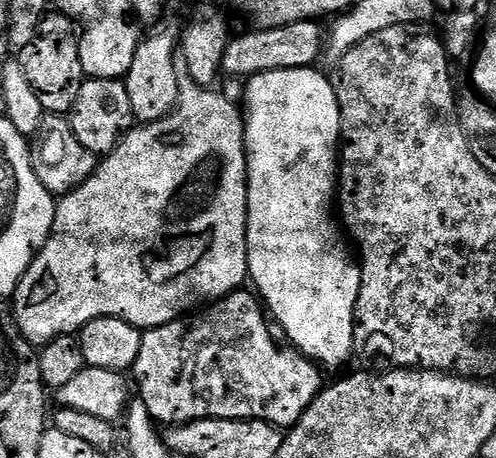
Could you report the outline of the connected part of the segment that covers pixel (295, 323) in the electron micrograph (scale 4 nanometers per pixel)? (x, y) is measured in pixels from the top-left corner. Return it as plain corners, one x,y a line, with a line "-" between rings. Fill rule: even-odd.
310,68
307,70
276,70
275,72
263,72
262,74
256,74
254,78
248,79
244,83
245,86
245,102
249,107
244,107
243,117
245,119
245,173
249,175
249,187
247,188
247,200
249,201
249,215
247,216
247,248
249,249
249,278
251,282
254,282
256,293
259,295
260,301
263,303
264,309
275,320
283,326
288,341
292,343
296,349
300,350
302,354
307,358
313,359
314,362
320,364
322,367
328,368
328,366
341,366
349,358
349,353
355,350
353,344
353,313
355,312
355,304
357,303
357,297
359,296
359,288
361,287
361,268
356,261
353,262
345,255
345,250
341,247
339,239
333,235
333,226
329,223
329,213
334,213
335,210
335,195
339,190
339,143
341,141
341,113
339,112
339,104
337,103
337,97
333,91
333,82
330,79
325,79
320,74
320,69

